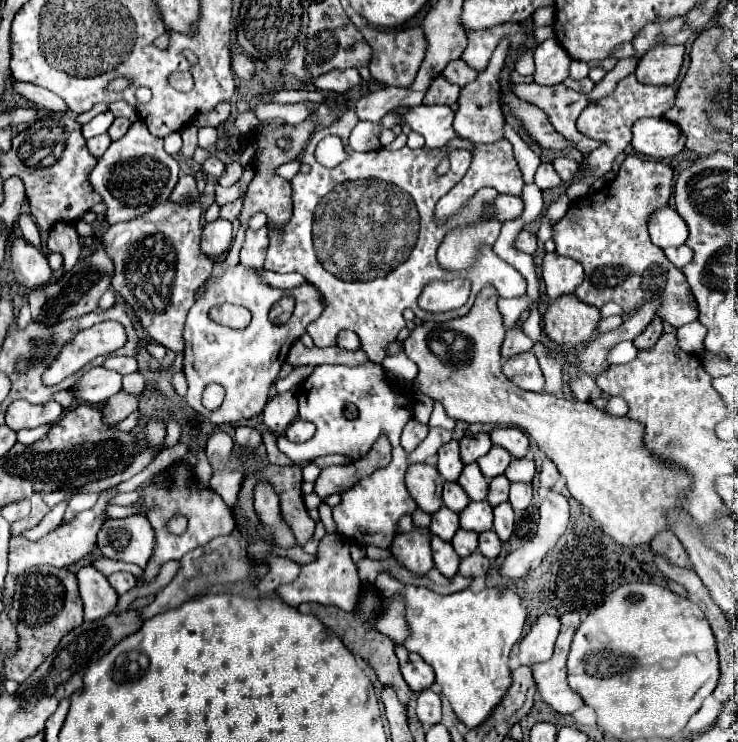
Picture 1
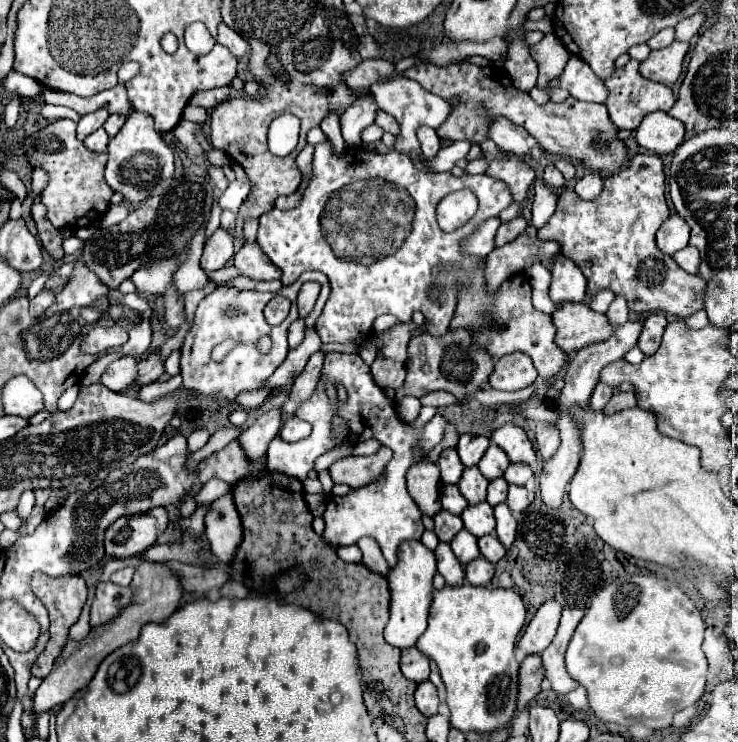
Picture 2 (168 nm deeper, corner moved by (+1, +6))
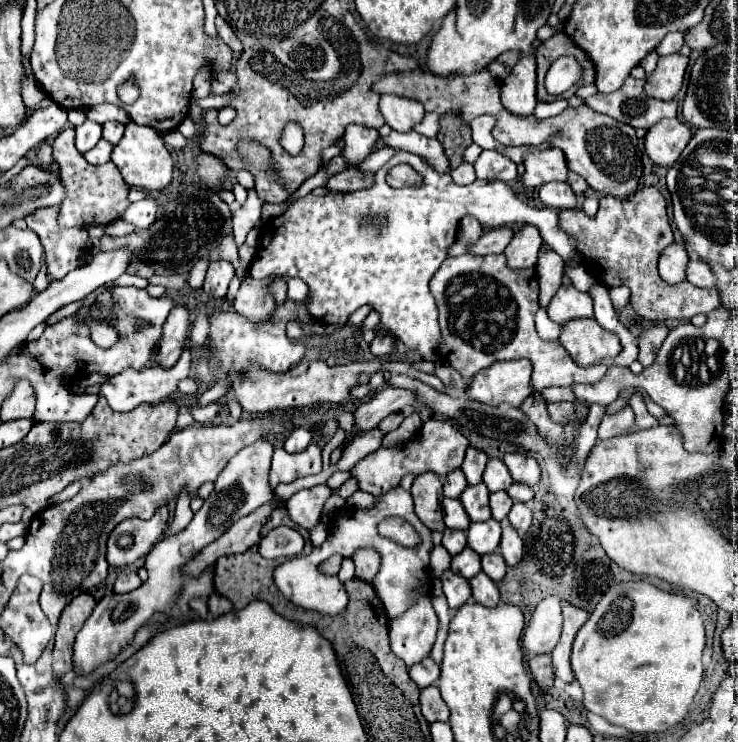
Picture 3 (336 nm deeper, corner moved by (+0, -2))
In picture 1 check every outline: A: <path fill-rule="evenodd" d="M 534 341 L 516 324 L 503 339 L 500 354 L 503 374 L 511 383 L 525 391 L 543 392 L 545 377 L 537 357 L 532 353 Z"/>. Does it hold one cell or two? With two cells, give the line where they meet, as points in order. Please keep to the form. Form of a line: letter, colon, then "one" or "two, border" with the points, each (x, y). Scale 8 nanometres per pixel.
A: two, border (531, 351), (516, 353), (503, 360)

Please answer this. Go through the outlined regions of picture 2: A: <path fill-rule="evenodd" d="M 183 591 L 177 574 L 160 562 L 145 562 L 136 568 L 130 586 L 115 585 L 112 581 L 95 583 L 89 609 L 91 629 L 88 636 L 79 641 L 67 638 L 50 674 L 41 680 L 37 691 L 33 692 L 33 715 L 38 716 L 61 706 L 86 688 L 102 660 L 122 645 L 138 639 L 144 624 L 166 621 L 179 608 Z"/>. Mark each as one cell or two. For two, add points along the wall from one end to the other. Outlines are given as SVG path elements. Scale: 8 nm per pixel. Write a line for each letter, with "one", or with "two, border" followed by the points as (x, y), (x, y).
A: two, border (129, 586), (130, 602), (108, 622), (91, 627)

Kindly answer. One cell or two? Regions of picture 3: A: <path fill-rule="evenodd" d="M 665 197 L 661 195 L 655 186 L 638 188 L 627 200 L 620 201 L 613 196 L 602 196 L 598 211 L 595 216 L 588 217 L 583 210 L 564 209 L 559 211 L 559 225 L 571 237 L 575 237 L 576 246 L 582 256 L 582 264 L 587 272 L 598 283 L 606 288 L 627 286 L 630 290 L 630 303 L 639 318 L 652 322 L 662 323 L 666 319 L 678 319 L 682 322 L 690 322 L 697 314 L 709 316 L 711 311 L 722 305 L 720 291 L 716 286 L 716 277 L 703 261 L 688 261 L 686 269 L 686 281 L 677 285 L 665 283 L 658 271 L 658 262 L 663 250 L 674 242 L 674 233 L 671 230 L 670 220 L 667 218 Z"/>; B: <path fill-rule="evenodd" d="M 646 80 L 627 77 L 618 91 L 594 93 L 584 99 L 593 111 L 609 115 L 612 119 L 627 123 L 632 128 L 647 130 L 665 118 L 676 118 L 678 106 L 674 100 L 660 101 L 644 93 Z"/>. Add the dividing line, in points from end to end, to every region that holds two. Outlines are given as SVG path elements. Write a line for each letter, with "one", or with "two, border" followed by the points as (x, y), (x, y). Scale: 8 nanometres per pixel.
A: two, border (686, 280), (700, 287), (715, 286)
B: one

